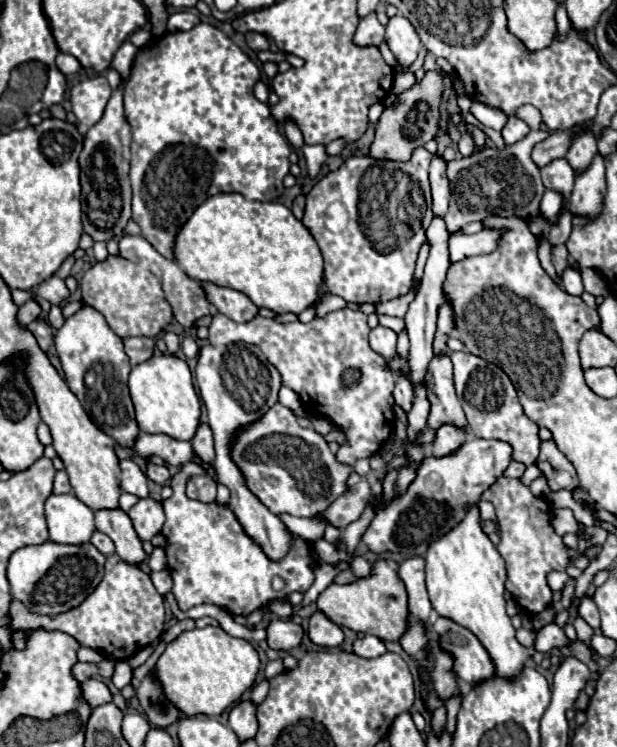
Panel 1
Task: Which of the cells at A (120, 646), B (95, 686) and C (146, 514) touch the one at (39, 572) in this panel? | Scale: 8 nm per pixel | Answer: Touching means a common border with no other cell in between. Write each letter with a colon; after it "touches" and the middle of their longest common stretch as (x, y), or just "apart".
A: touches (70, 608)
B: apart
C: apart

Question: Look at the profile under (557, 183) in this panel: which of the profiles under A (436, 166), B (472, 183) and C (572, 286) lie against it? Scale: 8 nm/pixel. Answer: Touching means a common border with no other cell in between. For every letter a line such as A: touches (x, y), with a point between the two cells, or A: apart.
A: apart
B: touches (541, 180)
C: apart

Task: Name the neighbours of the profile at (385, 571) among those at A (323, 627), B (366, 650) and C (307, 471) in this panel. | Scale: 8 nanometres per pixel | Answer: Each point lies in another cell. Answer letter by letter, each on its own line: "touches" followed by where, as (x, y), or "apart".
A: touches (327, 617)
B: touches (375, 636)
C: apart

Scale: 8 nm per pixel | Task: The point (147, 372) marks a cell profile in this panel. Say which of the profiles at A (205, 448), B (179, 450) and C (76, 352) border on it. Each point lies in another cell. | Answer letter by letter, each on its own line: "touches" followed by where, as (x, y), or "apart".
A: touches (195, 433)
B: touches (165, 434)
C: touches (131, 400)

